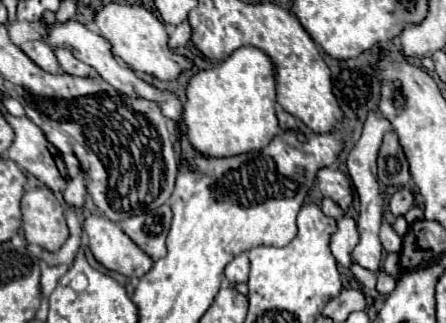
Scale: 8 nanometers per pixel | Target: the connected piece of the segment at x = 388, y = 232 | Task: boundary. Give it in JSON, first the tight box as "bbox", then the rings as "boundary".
{"bbox":[381,220,403,254],"boundary":[[[383,220],[383,226],[381,226],[381,244],[383,244],[383,250],[385,250],[387,254],[391,254],[391,252],[401,252],[401,244],[403,244],[401,236],[395,234],[395,230],[393,230],[385,220]]]}

